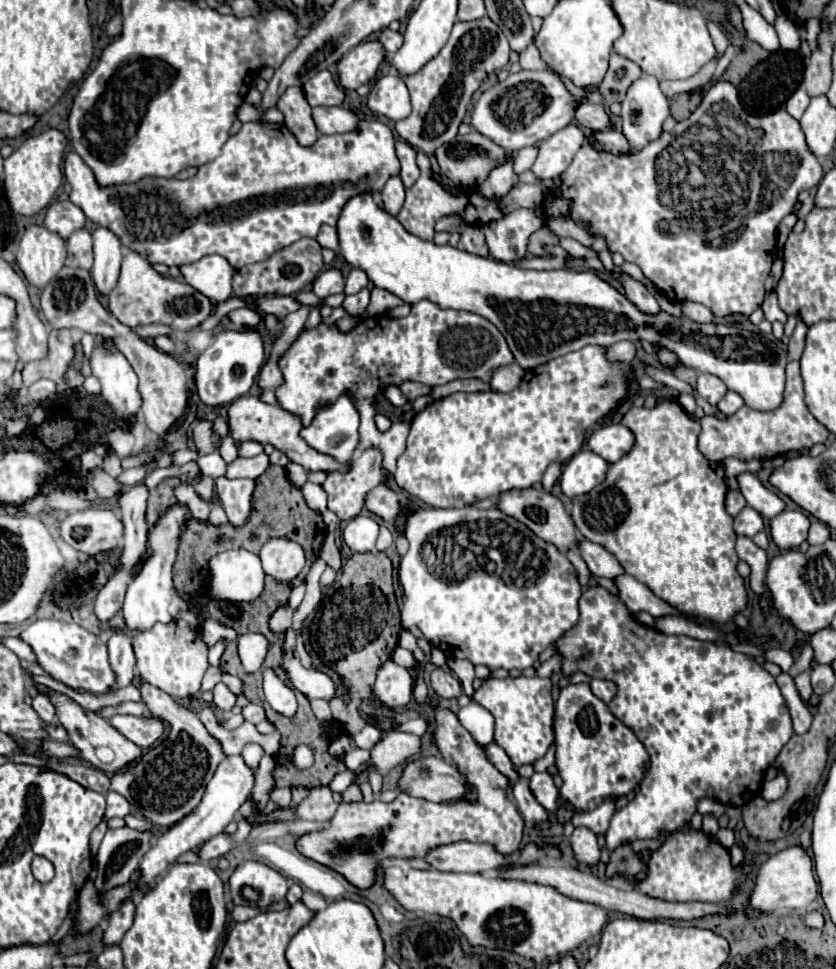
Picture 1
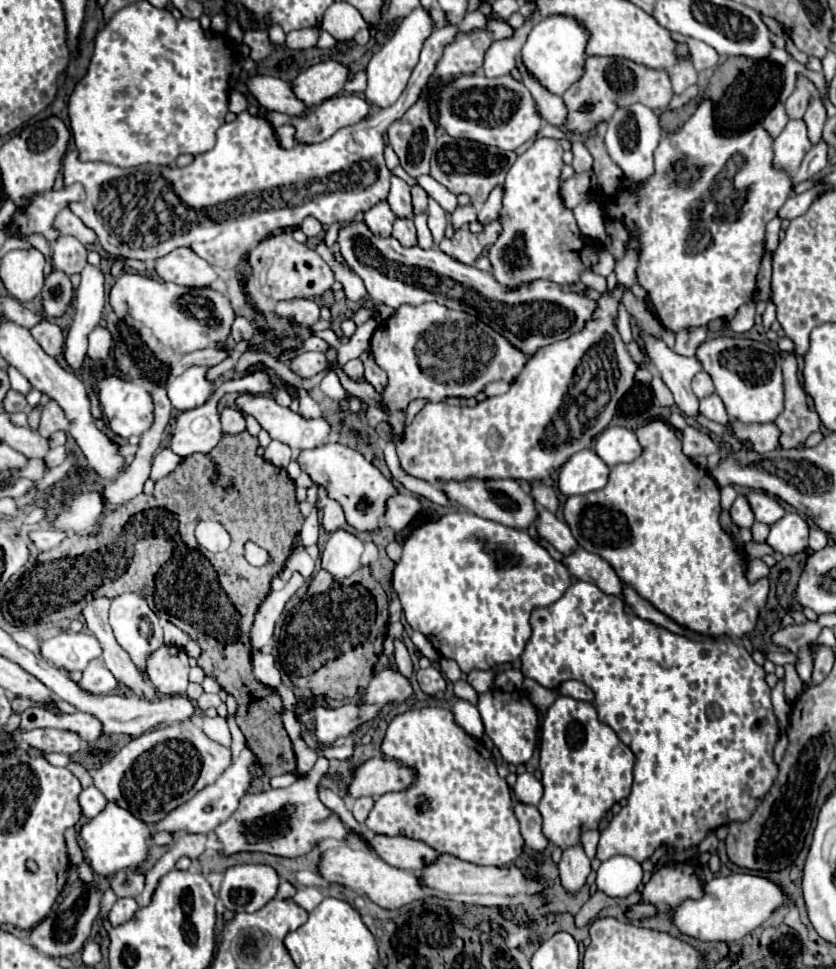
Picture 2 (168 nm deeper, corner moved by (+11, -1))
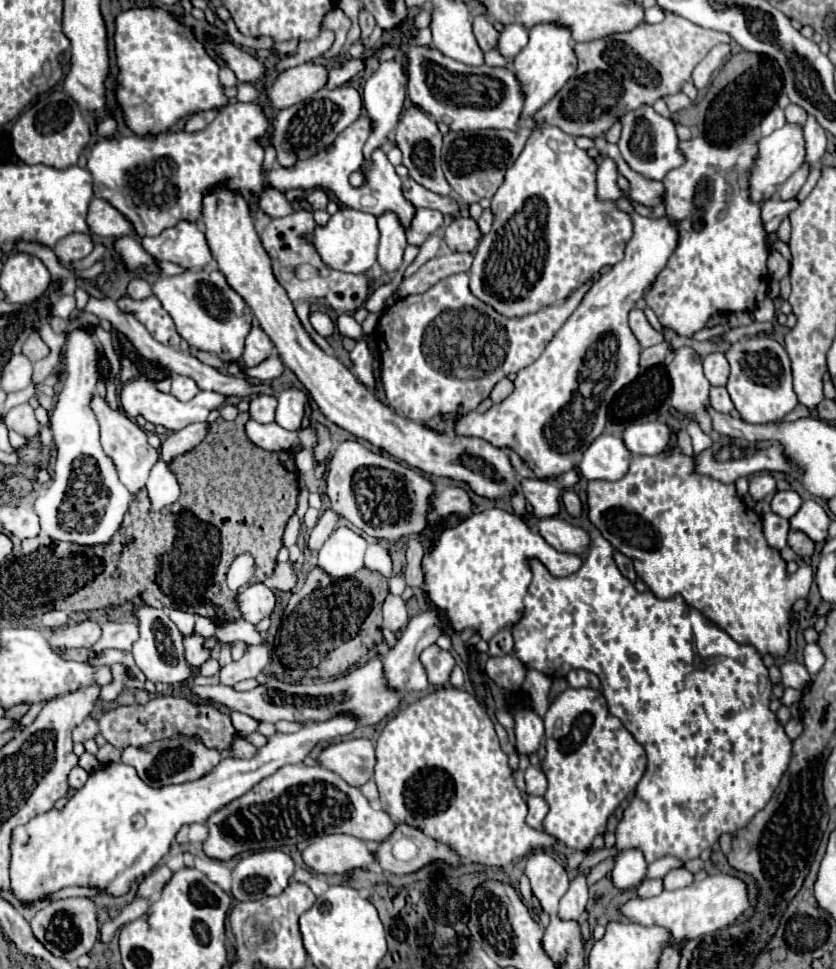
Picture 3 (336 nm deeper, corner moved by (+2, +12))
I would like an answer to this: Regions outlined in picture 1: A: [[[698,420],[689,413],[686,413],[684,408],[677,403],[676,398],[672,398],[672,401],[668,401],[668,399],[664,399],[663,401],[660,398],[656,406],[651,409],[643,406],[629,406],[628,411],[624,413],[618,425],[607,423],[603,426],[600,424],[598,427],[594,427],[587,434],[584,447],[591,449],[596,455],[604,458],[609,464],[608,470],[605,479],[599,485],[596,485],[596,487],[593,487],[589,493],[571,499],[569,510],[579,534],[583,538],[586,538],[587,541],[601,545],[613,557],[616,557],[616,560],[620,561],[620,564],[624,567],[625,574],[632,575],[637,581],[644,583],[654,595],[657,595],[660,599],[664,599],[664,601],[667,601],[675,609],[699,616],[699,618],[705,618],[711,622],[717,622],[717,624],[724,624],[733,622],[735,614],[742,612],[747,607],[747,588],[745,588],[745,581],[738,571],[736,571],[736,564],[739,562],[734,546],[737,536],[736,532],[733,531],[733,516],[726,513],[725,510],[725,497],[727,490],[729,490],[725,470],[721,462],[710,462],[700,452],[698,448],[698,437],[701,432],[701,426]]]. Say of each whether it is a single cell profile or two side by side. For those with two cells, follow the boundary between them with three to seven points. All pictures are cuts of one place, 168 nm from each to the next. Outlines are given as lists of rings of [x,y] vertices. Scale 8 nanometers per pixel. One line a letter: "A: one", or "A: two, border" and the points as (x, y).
A: two, border (620, 424), (623, 424), (632, 433), (634, 438), (633, 444), (621, 457), (609, 464)

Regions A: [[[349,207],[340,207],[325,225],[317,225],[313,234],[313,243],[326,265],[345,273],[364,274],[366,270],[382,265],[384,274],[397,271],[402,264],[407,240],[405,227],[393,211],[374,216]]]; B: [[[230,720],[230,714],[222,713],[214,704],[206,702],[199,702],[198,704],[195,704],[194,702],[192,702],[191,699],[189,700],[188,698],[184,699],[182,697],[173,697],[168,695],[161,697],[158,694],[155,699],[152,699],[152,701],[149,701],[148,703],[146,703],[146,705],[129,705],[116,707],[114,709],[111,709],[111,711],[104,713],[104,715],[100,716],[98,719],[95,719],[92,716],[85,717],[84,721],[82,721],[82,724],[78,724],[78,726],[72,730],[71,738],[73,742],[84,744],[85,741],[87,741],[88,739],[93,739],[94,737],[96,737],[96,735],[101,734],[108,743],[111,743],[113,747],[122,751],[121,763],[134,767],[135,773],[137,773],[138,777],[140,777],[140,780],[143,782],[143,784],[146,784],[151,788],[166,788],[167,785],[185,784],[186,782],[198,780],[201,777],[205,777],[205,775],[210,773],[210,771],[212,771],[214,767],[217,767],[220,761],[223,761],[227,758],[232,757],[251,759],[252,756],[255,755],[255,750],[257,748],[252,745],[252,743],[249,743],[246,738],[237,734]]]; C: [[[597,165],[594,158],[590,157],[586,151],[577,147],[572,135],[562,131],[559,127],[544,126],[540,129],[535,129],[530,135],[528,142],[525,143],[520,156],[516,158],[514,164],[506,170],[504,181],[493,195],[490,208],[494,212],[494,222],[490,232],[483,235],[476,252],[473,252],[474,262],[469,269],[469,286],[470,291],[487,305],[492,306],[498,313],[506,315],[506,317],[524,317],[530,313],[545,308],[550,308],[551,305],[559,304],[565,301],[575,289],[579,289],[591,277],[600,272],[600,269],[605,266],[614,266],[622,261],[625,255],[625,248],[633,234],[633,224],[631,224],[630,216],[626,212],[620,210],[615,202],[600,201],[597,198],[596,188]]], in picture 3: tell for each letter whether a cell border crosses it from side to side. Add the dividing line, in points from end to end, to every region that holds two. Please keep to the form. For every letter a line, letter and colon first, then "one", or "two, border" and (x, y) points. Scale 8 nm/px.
A: two, border (377, 216), (378, 242), (376, 247), (376, 264)
B: two, border (236, 733), (225, 748), (210, 747), (196, 734), (175, 733), (121, 750)
C: one

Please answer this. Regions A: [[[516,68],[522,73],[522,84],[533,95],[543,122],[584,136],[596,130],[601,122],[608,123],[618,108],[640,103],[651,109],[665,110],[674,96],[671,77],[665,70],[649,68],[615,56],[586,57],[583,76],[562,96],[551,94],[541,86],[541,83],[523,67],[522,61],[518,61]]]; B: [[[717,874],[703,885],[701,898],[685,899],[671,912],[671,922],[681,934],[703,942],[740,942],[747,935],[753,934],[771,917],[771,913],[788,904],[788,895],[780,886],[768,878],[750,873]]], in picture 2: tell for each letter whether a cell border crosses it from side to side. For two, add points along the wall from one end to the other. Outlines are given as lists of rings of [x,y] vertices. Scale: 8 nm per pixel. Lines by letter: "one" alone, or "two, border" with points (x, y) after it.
A: two, border (562, 96), (561, 99), (567, 110), (567, 116), (561, 128)
B: one

